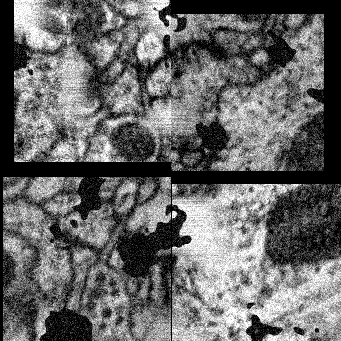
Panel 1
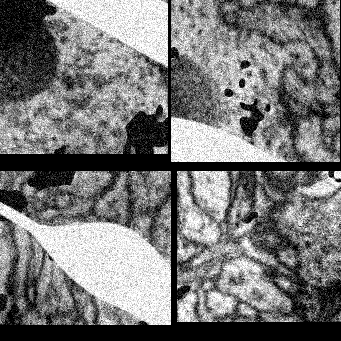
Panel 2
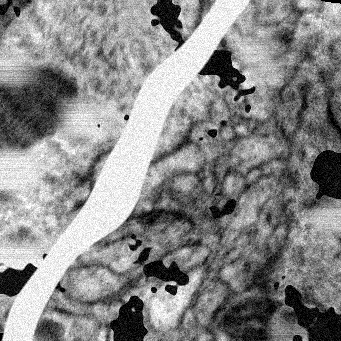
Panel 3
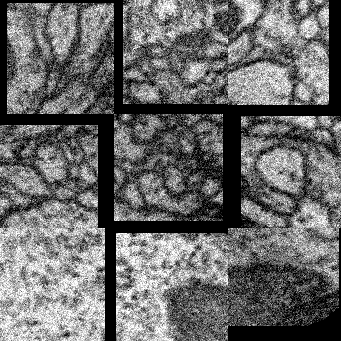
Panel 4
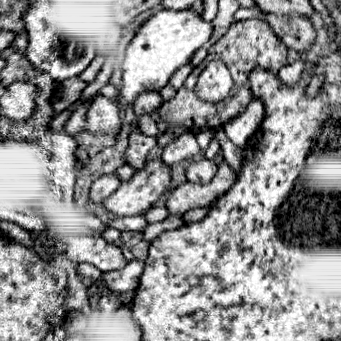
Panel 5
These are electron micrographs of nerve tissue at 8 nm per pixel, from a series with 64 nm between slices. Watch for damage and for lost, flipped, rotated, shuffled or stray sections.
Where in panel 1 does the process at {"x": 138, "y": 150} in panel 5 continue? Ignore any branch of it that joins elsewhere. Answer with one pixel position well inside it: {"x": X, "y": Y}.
{"x": 125, "y": 197}

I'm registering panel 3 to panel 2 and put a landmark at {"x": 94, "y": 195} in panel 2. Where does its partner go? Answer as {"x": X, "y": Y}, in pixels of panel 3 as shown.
{"x": 276, "y": 127}

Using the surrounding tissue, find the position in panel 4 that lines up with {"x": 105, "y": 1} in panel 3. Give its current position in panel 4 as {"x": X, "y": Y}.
{"x": 67, "y": 305}

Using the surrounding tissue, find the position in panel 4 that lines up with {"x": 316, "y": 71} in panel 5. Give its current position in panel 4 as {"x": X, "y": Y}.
{"x": 332, "y": 253}

